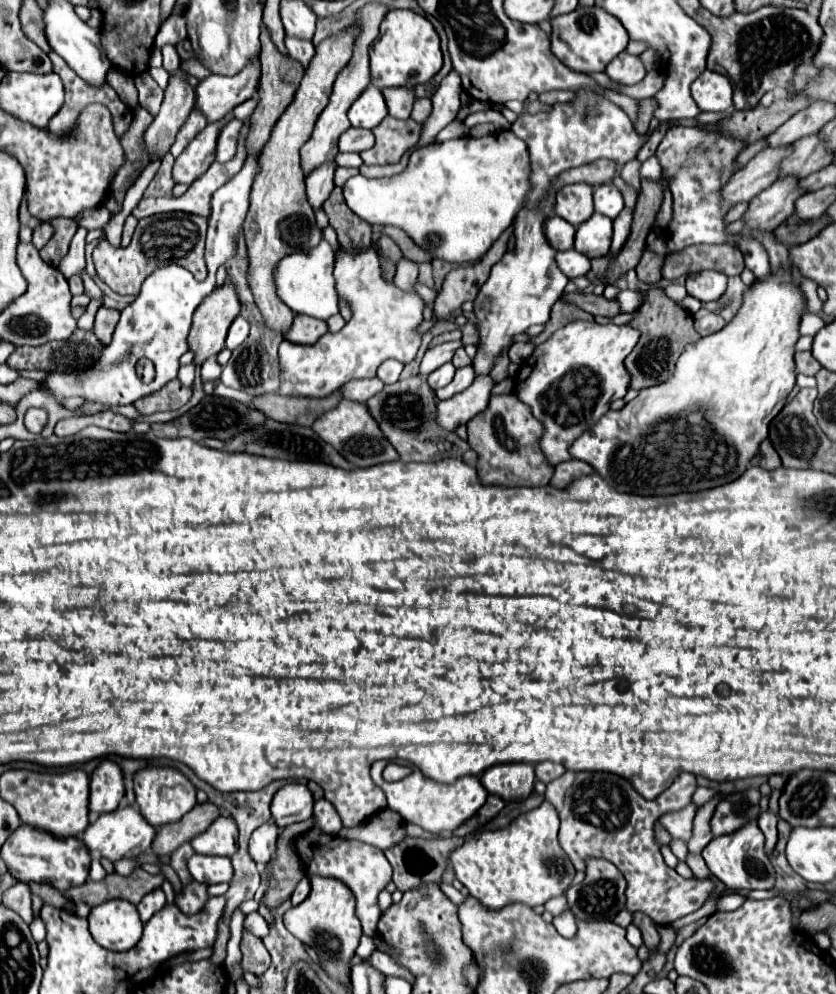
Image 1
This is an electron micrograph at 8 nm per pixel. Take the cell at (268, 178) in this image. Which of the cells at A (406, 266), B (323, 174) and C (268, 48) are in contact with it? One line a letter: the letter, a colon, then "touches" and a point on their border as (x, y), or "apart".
A: apart
B: touches (306, 194)
C: touches (283, 111)

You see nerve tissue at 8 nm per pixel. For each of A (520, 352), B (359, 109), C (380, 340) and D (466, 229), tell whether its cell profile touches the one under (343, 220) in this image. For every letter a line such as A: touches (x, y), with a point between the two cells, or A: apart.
A: apart
B: apart
C: touches (355, 245)
D: touches (351, 209)

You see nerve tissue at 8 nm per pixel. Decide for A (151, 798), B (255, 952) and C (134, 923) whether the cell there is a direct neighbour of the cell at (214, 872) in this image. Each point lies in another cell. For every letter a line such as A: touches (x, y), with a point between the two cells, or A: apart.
A: apart
B: apart
C: apart

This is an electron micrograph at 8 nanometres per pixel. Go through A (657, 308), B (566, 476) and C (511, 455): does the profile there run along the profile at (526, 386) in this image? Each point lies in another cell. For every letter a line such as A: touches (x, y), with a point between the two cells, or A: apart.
A: touches (631, 351)
B: touches (563, 462)
C: touches (541, 423)

